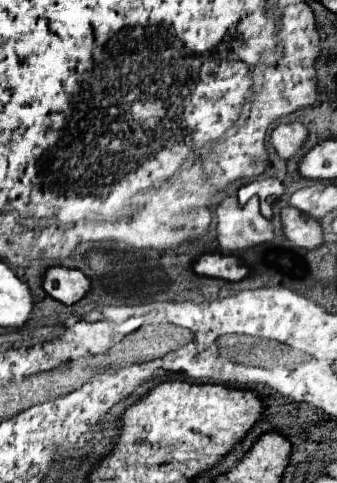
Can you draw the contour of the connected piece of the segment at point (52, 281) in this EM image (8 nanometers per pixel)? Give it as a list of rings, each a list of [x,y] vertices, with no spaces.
[[[48,267],[42,273],[42,287],[50,297],[58,299],[64,305],[72,305],[86,295],[90,281],[80,269]]]

